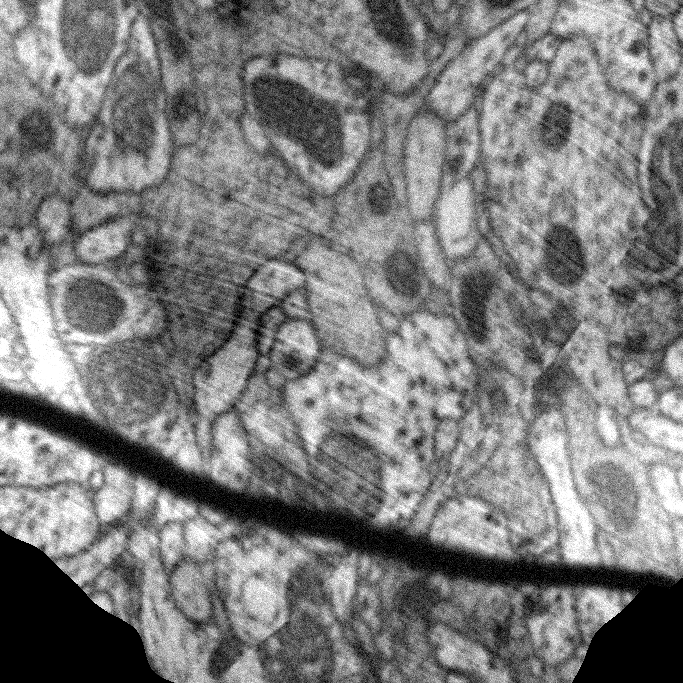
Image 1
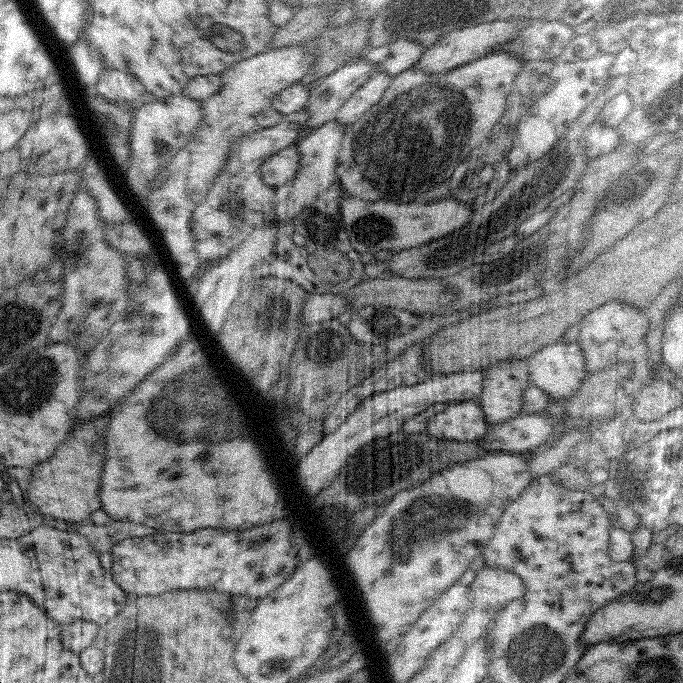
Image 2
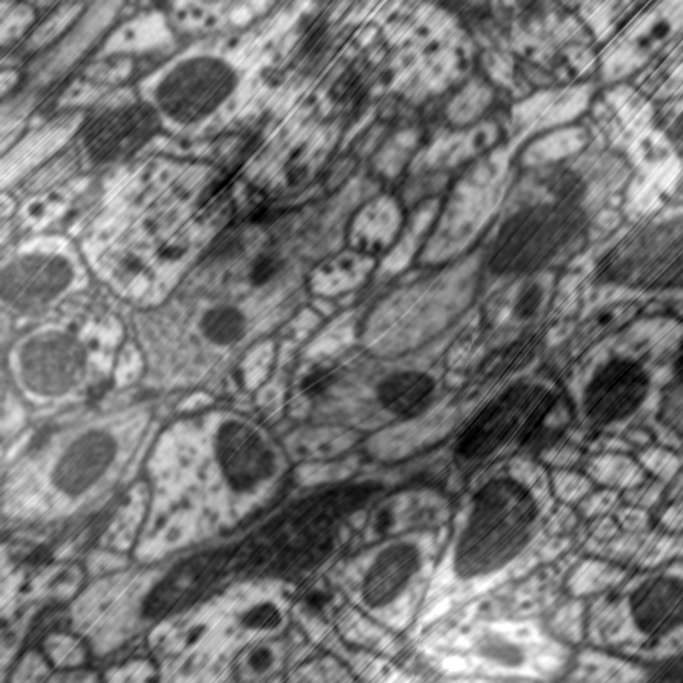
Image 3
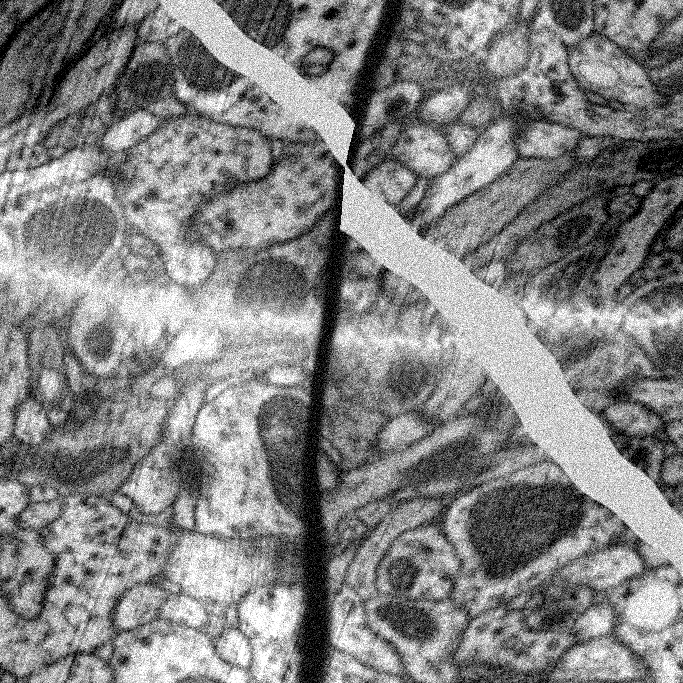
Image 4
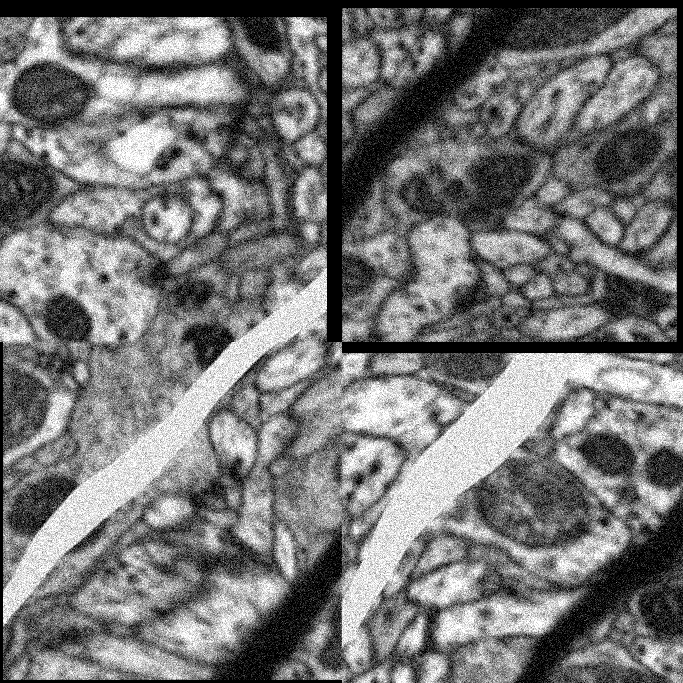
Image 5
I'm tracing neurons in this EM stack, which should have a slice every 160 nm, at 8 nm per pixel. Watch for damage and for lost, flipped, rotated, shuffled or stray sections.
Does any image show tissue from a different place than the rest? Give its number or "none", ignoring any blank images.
none

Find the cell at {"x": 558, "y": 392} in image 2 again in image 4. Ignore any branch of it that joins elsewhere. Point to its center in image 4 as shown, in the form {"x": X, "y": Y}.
{"x": 544, "y": 139}

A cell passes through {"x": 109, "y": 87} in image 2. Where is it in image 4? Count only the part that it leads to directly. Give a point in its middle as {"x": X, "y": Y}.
{"x": 598, "y": 621}

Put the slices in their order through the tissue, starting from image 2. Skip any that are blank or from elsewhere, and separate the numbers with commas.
2, 4, 3, 5, 1

